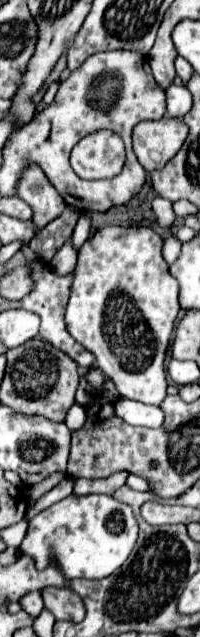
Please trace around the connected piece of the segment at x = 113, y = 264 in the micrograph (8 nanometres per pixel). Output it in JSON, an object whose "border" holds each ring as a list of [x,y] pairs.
{"border":[[[105,226],[97,230],[79,250],[79,260],[73,270],[73,292],[65,312],[65,328],[71,338],[95,356],[97,368],[115,382],[123,398],[153,406],[159,406],[167,396],[165,350],[179,314],[179,284],[169,274],[169,266],[161,256],[161,246],[163,238],[151,228]]]}

